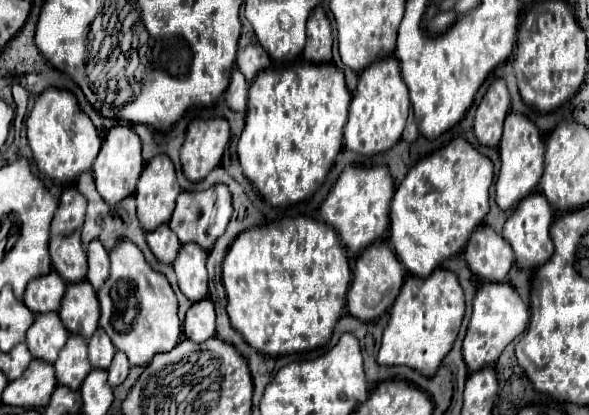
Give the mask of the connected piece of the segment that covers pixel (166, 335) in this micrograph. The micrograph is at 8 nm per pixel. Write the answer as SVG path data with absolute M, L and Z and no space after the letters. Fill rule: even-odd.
M118 239L118 243L110 249L110 275L98 289L98 301L100 327L108 331L114 347L124 351L132 365L148 365L156 353L170 351L182 339L178 301L168 279L148 265L140 247L130 239ZM126 313L132 313L134 319L128 329L118 331L114 327L116 315Z

